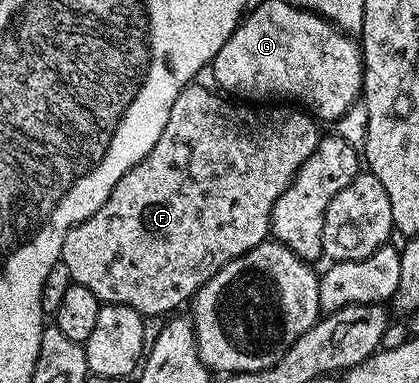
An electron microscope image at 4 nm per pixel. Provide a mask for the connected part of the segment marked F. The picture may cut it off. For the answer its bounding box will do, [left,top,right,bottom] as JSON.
[60,84,319,316]

